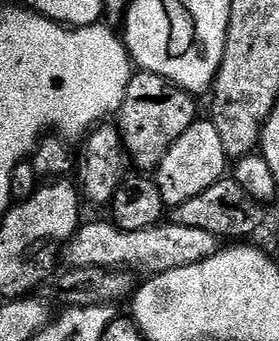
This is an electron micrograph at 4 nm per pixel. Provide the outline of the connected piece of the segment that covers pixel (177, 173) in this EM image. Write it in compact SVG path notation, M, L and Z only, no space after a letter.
M200 118L196 123L166 150L166 158L154 169L154 179L162 194L165 205L169 209L182 206L182 202L190 202L190 198L198 198L202 190L210 190L219 180L225 179L224 167L229 167L228 155L224 152L222 138L218 138L218 130L211 119Z

